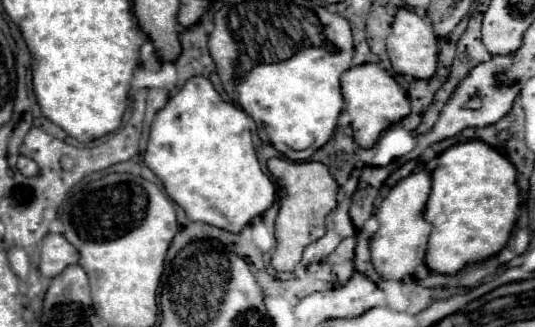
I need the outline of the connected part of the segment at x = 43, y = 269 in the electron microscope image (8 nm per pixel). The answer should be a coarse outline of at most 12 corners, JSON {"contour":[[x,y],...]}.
{"contour":[[49,233],[41,243],[39,273],[47,279],[77,265],[77,249]]}

